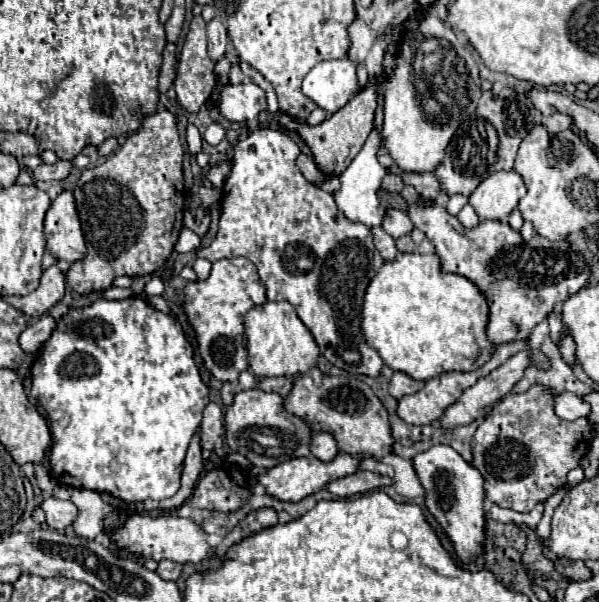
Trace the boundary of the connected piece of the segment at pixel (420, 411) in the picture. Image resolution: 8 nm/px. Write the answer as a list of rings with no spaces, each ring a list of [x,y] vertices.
[[[522,343],[504,345],[504,347],[496,349],[498,353],[494,355],[494,359],[492,359],[486,367],[482,367],[480,371],[472,371],[472,373],[446,371],[444,375],[438,375],[438,377],[434,377],[434,379],[426,381],[424,389],[420,389],[420,391],[418,391],[418,393],[414,393],[414,395],[404,395],[404,397],[398,401],[398,417],[400,417],[400,419],[404,419],[404,421],[406,421],[406,423],[410,423],[410,425],[430,425],[432,421],[436,421],[436,419],[440,419],[440,417],[442,417],[442,413],[444,413],[444,409],[446,409],[446,407],[450,407],[452,403],[456,403],[456,401],[460,399],[460,395],[462,395],[462,391],[464,391],[464,389],[468,389],[470,385],[474,385],[474,383],[476,383],[482,375],[486,375],[488,371],[496,369],[498,365],[502,365],[502,363],[504,363],[510,355],[518,353],[520,349],[524,349],[524,345],[522,345]]]

